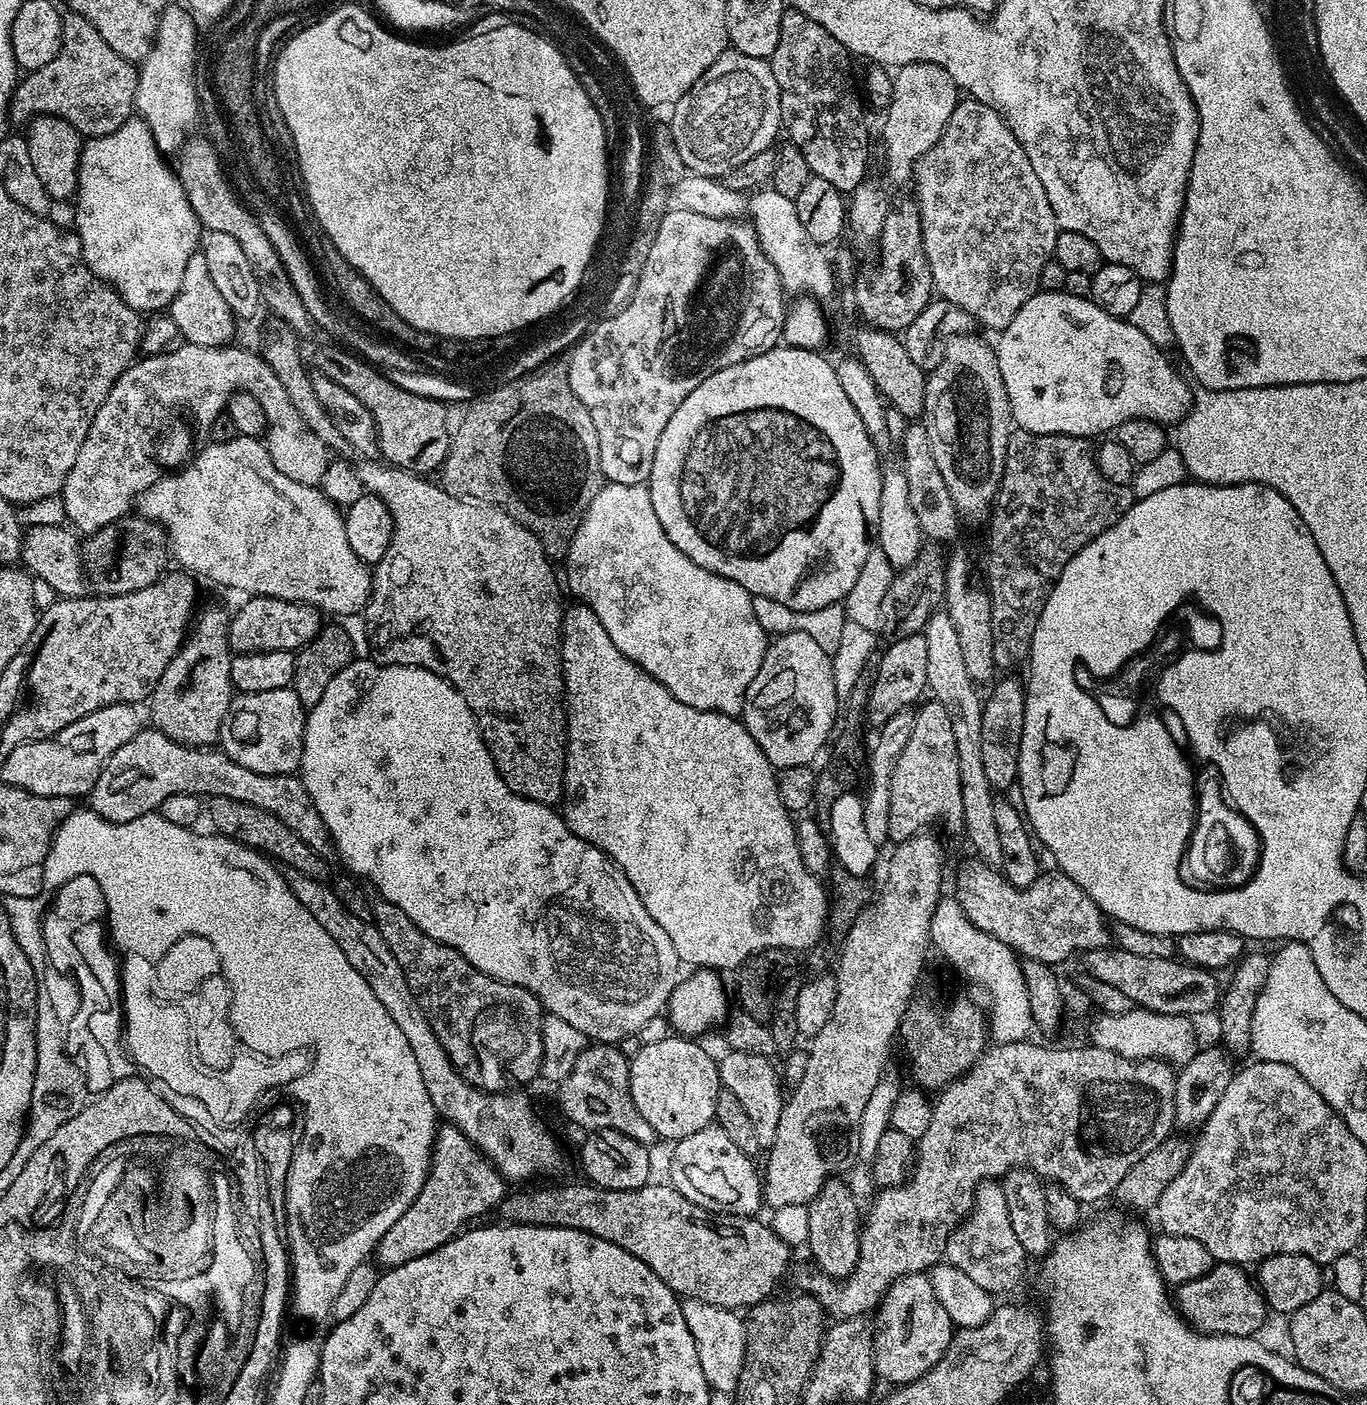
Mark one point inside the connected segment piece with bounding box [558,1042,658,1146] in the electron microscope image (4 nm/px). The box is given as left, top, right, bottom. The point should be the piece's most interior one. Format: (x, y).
(596, 1094)

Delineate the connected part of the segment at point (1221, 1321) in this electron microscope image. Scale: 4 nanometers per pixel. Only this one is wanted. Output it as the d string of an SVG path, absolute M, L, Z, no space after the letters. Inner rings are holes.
M1213 1263L1212 1268L1202 1278L1194 1278L1194 1282L1179 1285L1174 1292L1174 1303L1185 1322L1198 1332L1205 1332L1211 1336L1251 1336L1264 1324L1264 1319L1270 1316L1268 1303L1260 1292L1260 1286L1251 1275L1248 1276L1239 1264Z

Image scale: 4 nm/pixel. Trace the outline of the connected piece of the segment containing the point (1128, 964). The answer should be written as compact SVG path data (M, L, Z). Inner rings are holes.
M1117 947L1090 950L1084 957L1083 971L1115 989L1122 990L1133 1006L1158 1014L1174 1014L1197 1018L1215 1009L1220 1003L1222 984L1215 980L1207 968L1198 968L1179 958L1141 958L1138 954L1126 954Z

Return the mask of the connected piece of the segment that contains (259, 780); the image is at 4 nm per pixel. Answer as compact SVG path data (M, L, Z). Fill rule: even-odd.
M155 726L141 727L126 746L118 746L118 750L114 750L86 800L92 803L89 804L91 811L97 812L103 820L121 824L159 810L170 794L194 794L201 798L221 796L258 806L266 810L266 814L274 814L274 818L290 826L290 830L294 830L310 850L325 858L333 855L326 822L322 822L322 814L318 814L318 806L314 806L310 794L306 794L306 786L299 775L258 774L254 770L246 770L246 766L238 766L238 762L231 760L219 747L185 746L162 734Z

